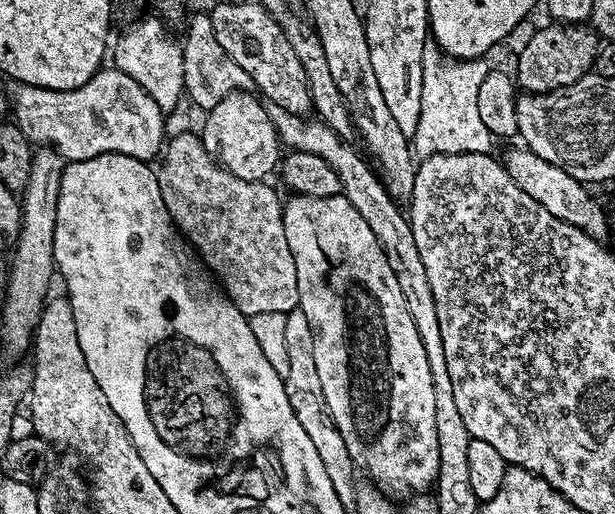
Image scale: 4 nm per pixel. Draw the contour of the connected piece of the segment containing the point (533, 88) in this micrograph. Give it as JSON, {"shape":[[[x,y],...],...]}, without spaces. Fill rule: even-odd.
{"shape":[[[549,23],[549,28],[537,27],[526,50],[515,57],[514,79],[525,93],[553,92],[578,82],[578,78],[592,72],[598,37],[591,27],[578,24]]]}

